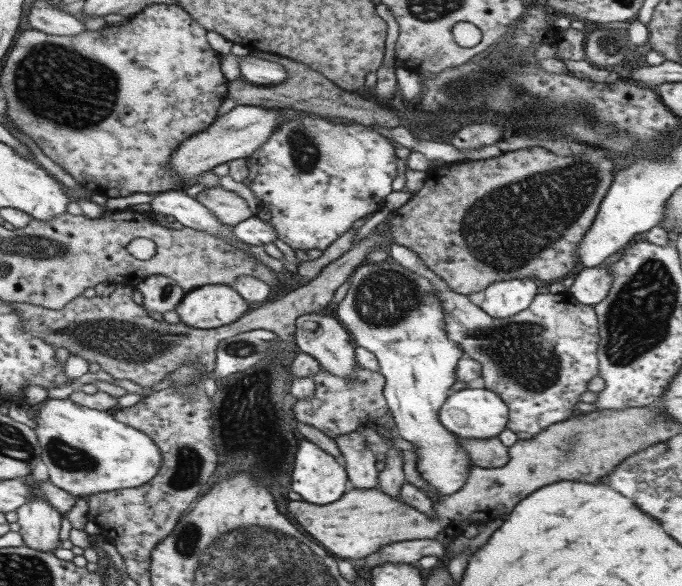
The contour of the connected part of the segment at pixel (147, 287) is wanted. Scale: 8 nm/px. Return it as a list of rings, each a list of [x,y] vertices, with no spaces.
[[[164,275],[147,276],[136,287],[144,296],[143,308],[163,315],[175,310],[186,293],[174,279]]]

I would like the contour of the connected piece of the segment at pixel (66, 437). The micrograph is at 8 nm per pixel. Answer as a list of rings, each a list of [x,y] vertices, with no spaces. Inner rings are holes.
[[[47,397],[31,417],[37,423],[34,430],[49,481],[75,497],[86,498],[142,486],[152,480],[162,467],[162,451],[158,445],[140,429],[114,419],[112,412],[92,410],[68,398],[54,400]]]

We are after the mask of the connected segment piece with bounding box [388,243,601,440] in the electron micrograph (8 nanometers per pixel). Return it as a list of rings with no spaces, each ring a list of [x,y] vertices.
[[[394,243],[394,246],[388,246],[388,250],[390,258],[394,258],[404,268],[430,279],[430,283],[436,287],[436,295],[444,309],[448,339],[456,342],[467,358],[481,363],[484,387],[500,396],[509,409],[506,429],[512,430],[519,439],[528,440],[550,425],[568,420],[576,414],[576,403],[580,401],[580,395],[588,391],[590,379],[598,376],[597,347],[601,339],[598,333],[598,316],[592,305],[578,302],[568,291],[560,294],[537,294],[526,310],[510,318],[492,318],[480,306],[472,304],[468,295],[450,290],[450,286],[430,268],[426,268],[420,262],[420,256],[410,248]]]

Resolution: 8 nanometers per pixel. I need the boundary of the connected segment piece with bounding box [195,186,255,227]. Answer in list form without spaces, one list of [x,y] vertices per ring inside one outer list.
[[[221,186],[205,189],[195,199],[219,217],[222,223],[233,227],[255,215],[244,198]]]

